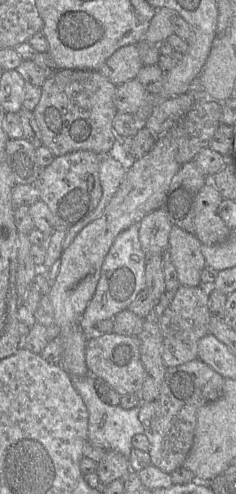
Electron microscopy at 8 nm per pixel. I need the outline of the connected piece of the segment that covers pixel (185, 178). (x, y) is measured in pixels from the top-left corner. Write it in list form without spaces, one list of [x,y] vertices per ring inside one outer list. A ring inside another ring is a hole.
[[[194,160],[181,165],[160,207],[165,210],[172,225],[195,234],[194,215],[197,196],[208,180]]]

